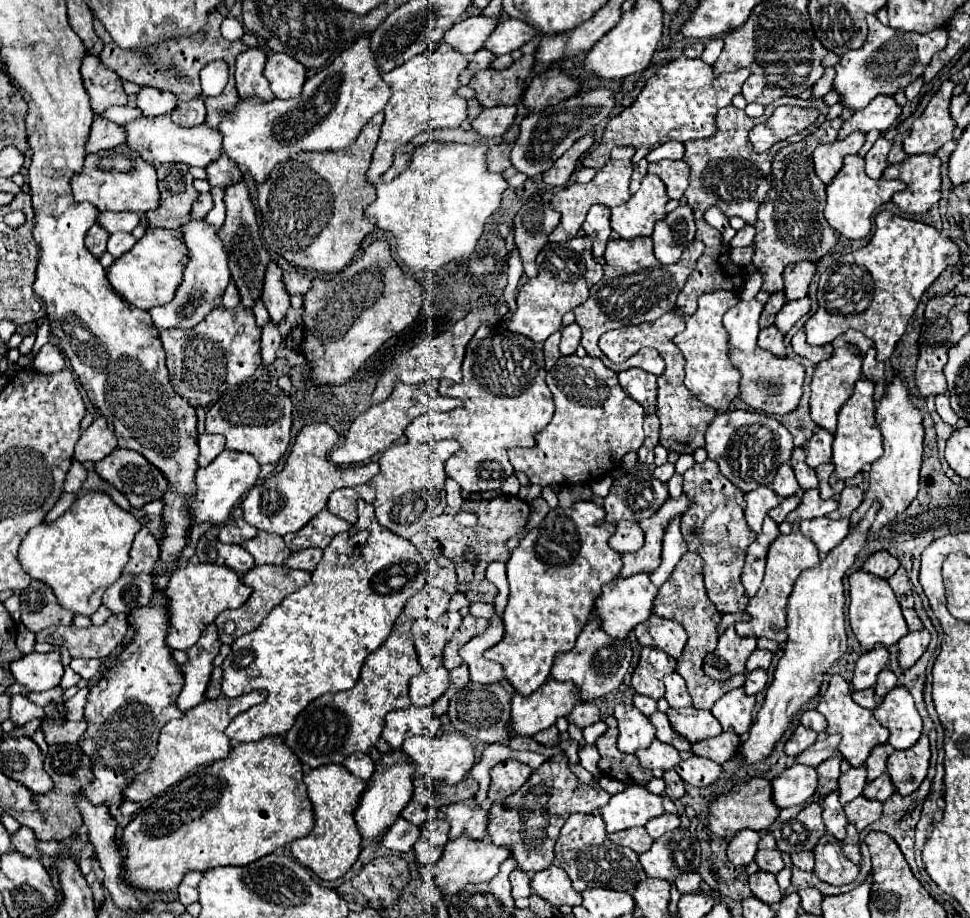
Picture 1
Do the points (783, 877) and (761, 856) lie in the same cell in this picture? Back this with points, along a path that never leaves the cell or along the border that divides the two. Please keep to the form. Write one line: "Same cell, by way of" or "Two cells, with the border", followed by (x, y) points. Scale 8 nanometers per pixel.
Two cells, with the border (776, 874), (778, 874), (785, 867), (781, 852)

